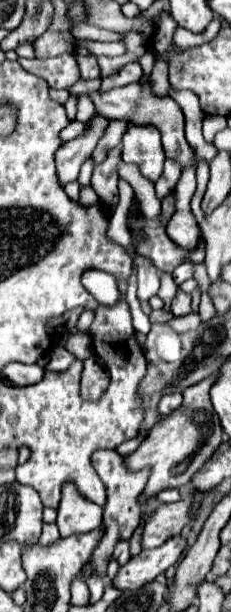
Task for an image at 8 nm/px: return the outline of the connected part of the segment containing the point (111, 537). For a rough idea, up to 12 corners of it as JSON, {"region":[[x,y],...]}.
{"region":[[97,451],[93,467],[107,485],[105,535],[85,577],[105,575],[117,541],[141,521],[137,497],[149,469],[129,473],[117,451]]}

